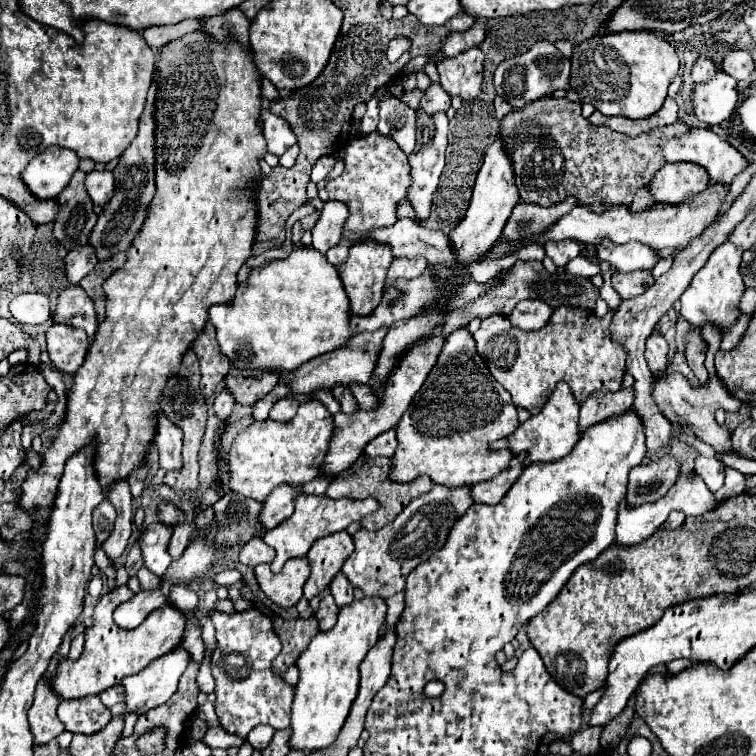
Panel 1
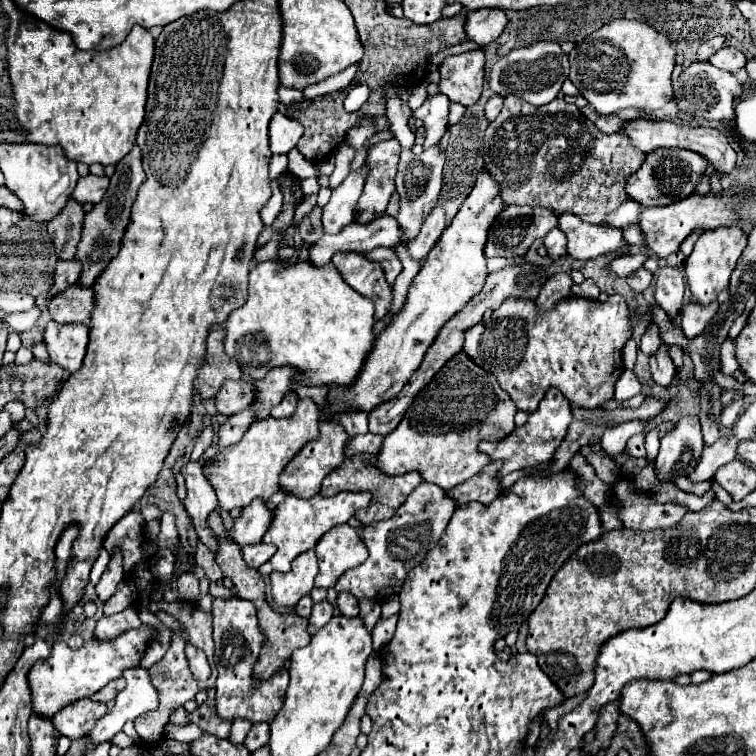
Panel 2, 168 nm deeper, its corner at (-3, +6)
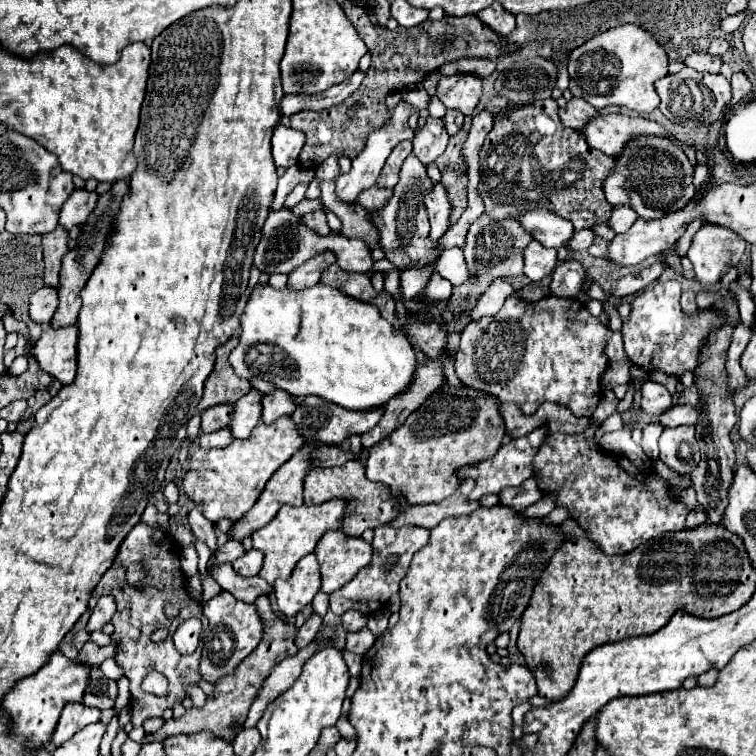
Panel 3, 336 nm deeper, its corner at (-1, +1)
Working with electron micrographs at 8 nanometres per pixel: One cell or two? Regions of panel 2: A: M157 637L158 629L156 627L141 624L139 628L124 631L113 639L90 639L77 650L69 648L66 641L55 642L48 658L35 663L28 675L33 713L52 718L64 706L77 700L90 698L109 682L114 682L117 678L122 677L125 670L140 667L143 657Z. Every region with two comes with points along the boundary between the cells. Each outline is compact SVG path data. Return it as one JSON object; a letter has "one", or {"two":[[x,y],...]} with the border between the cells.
{"A":"one"}

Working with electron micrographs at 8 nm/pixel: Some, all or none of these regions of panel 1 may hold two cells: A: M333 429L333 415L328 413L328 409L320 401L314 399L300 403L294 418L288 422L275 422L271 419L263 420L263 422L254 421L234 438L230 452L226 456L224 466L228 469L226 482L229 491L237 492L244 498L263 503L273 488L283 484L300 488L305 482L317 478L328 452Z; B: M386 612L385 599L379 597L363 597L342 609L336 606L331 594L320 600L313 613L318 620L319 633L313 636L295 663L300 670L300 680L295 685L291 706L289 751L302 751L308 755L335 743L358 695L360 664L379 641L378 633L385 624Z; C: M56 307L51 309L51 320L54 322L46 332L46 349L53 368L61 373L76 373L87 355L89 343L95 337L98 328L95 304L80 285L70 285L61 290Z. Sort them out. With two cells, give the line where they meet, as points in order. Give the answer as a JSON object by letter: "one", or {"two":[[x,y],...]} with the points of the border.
{"A":"one","B":{"two":[[339,609],[335,623],[326,631],[319,632]]},"C":{"two":[[54,323],[60,322],[80,328],[86,334],[89,341]]}}

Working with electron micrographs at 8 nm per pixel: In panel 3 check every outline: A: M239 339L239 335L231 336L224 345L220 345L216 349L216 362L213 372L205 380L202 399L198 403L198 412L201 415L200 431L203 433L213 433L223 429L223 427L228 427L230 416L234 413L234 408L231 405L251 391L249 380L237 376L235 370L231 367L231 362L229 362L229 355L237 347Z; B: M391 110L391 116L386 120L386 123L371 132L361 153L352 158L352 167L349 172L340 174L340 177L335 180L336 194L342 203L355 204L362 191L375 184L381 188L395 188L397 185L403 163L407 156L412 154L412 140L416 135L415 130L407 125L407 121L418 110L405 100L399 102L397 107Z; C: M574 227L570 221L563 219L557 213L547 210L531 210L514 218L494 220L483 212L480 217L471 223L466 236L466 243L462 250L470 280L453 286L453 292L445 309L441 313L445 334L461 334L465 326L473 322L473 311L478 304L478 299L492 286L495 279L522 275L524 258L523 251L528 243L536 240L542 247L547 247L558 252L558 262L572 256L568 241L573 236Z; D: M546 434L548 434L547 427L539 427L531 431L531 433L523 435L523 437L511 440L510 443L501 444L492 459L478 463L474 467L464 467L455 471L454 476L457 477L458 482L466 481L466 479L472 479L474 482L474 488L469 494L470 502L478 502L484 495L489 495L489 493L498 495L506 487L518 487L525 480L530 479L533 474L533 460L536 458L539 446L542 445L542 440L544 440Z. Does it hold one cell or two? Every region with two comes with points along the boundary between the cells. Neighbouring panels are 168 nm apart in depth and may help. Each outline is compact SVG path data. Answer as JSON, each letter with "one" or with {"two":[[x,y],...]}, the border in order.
{"A":{"two":[[230,405],[215,405],[199,412]]},"B":{"two":[[411,142],[405,139],[392,149],[380,170],[375,181],[376,183]]},"C":{"two":[[515,218],[524,230],[533,240]]},"D":"one"}

